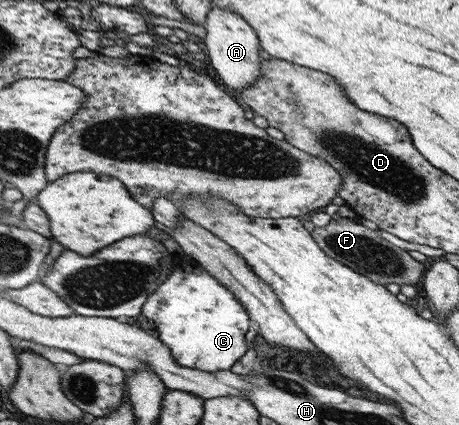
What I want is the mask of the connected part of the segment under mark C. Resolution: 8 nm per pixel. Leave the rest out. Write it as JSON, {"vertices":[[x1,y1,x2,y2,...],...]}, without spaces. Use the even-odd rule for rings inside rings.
{"vertices":[[190,260,171,261,166,279,143,301,139,322,155,329,153,334,167,346,179,367,205,373,227,371,249,349,245,345,248,317,241,303,203,267]]}

